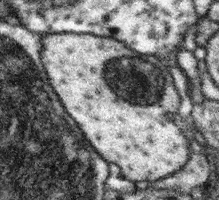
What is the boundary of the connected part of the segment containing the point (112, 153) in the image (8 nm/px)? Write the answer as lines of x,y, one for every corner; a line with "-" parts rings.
45,33
43,38
43,50
41,50
41,62
45,65
45,71
47,71
47,78
53,86
53,90
59,94
61,102
65,104
65,110
75,118
75,122
81,126
81,130
85,132
87,140
91,142
91,146
107,160
107,162
115,162
119,164
121,168
121,174
126,180
133,183
147,181
150,184
155,183
157,180
162,180
169,174
175,174
177,170
183,168
191,157
192,150
190,148
190,137
184,132
180,126
175,126
171,120
169,120
169,114
176,114
179,104
181,102
181,96
177,93
175,85
173,85
173,77
169,67
166,67
163,59
159,59
153,55
136,53
133,49
123,44
123,41
119,41
113,37
95,36
94,34
87,33

